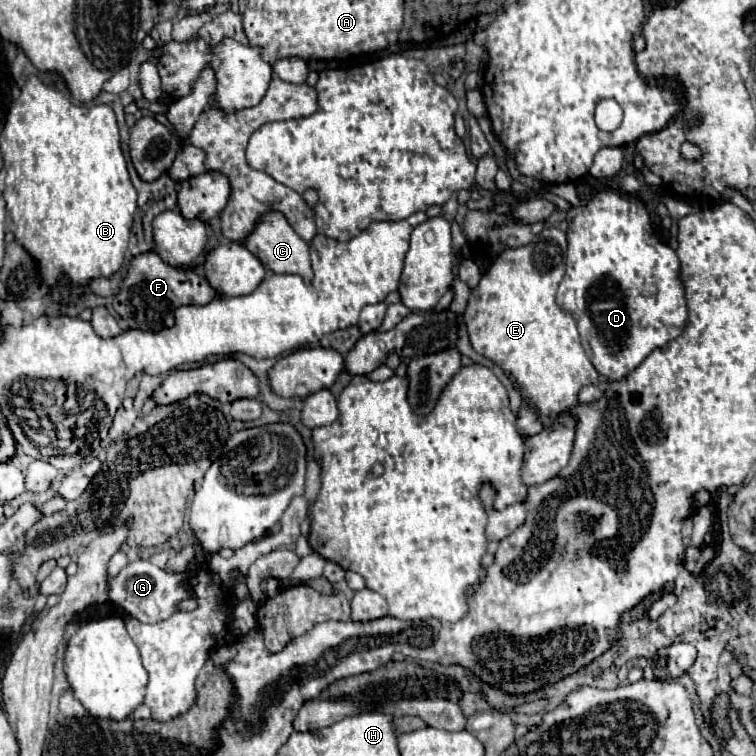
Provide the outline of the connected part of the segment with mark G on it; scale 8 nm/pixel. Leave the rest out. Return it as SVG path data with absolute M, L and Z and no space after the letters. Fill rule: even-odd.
M136 559L128 563L116 577L108 579L108 599L142 623L158 623L168 619L174 613L174 605L190 595L192 591L186 573L170 575L164 569L152 565L148 559Z

